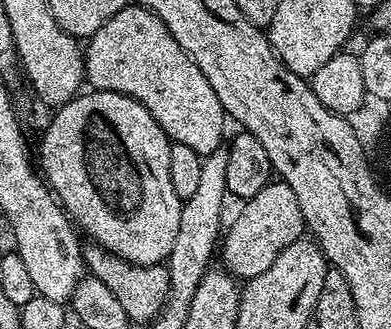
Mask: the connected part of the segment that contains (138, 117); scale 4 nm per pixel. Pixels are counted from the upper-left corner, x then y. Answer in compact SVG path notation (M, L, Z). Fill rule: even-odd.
M102 89L92 91L82 91L76 97L72 97L67 104L60 106L57 113L49 121L49 126L45 129L45 134L41 137L41 157L39 153L39 169L43 174L48 186L53 191L54 197L61 203L61 208L69 215L69 220L88 240L95 245L101 245L107 251L119 255L124 261L130 261L132 265L160 265L168 262L171 255L171 247L175 247L175 234L179 232L179 215L183 198L175 195L175 187L171 187L171 155L169 154L170 139L155 123L151 111L143 107L135 98L128 97L122 93L112 93Z

